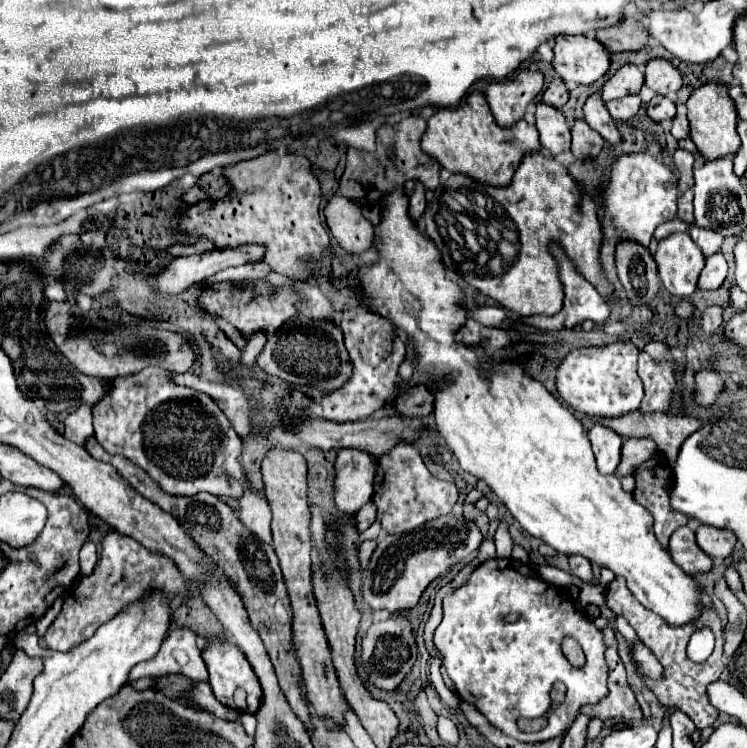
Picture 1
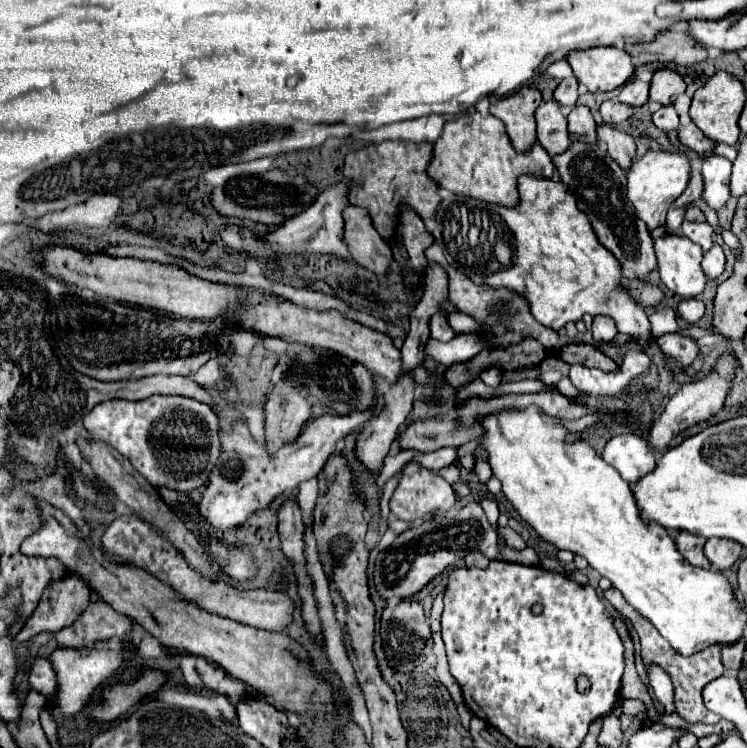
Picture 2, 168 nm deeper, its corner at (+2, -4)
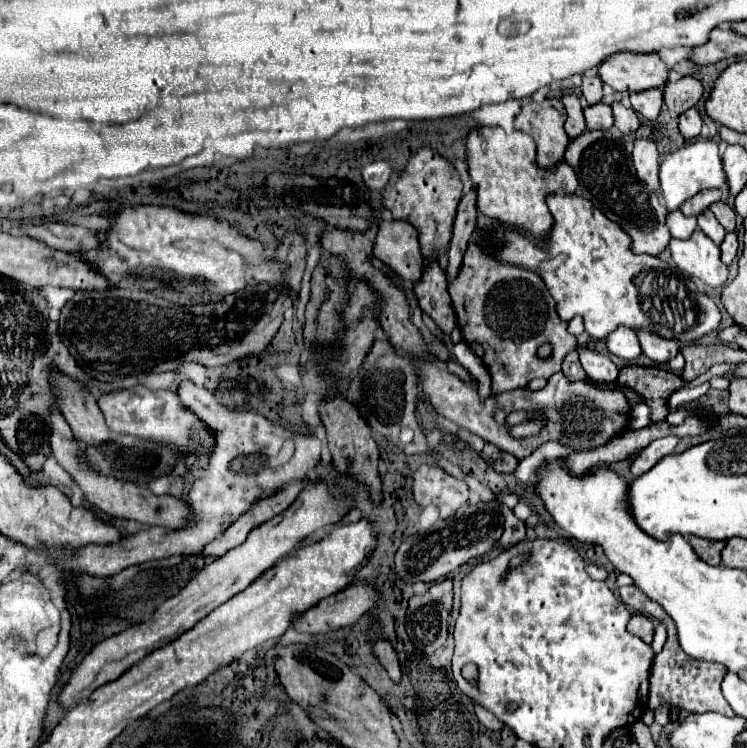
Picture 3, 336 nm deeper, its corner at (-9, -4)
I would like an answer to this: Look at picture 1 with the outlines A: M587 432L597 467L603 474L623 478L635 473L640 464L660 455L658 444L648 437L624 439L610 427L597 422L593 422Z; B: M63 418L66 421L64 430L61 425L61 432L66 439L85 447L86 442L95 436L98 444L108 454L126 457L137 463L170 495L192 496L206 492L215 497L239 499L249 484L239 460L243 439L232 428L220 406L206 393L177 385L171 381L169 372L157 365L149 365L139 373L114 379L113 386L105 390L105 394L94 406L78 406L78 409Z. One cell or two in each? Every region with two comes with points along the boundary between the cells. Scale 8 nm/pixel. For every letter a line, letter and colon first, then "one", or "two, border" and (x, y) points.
A: two, border (624, 439), (622, 441), (620, 462), (615, 473)
B: two, border (92, 406), (90, 417), (95, 435)

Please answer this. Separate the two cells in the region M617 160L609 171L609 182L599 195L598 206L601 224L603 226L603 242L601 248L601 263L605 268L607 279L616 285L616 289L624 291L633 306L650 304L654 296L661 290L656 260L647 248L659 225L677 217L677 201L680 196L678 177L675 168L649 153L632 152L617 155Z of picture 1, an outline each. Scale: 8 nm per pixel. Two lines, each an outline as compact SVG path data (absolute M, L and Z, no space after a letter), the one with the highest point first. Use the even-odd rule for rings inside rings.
M632 152L617 155L617 160L609 171L609 182L599 195L598 206L601 224L603 226L603 242L601 248L601 263L605 268L607 279L616 285L616 289L622 289L615 266L615 248L619 241L633 240L648 247L659 225L667 223L677 217L677 201L680 196L678 189L678 177L675 168L649 153Z
M619 241L615 248L615 266L624 297L633 306L650 304L661 290L656 260L640 242Z

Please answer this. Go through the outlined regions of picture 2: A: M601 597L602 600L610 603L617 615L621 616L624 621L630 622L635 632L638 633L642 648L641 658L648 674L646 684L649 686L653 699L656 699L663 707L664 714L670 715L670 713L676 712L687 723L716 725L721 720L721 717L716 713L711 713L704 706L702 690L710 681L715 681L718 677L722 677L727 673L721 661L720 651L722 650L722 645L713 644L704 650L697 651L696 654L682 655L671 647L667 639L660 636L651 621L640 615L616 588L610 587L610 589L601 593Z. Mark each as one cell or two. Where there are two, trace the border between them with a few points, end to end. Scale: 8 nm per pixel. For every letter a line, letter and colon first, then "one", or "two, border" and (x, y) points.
A: two, border (646, 667), (654, 663), (667, 674), (672, 683), (672, 702), (675, 711)

